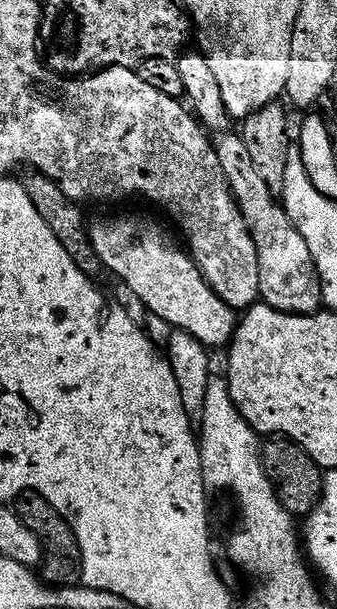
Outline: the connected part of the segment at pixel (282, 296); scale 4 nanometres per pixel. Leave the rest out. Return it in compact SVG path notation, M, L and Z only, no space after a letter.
M234 131L217 132L212 139L218 163L228 181L228 188L235 197L248 232L254 241L258 254L259 293L261 302L268 306L292 314L315 314L321 308L321 283L305 238L284 211L283 204L266 181L259 176L250 161L245 142Z

